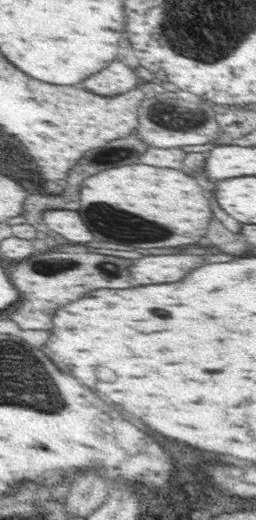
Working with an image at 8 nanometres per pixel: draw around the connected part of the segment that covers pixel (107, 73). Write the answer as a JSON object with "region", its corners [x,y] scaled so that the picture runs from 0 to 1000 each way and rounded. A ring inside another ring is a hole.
{"region":[[[441,115],[418,131],[363,142],[355,150],[340,150],[324,158],[324,169],[355,173],[371,181],[418,185],[418,188],[449,188],[465,181],[504,179],[555,160],[527,127],[520,127],[523,119],[512,119],[512,123],[504,119],[512,117]],[[488,123],[504,123],[504,127],[488,127]]]}

